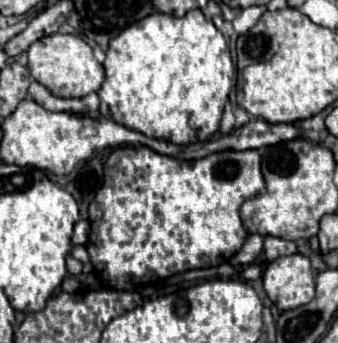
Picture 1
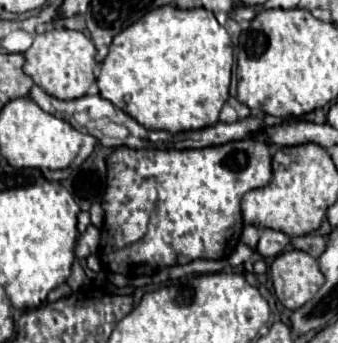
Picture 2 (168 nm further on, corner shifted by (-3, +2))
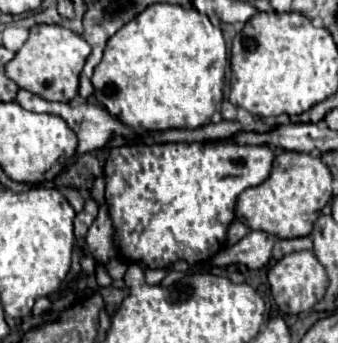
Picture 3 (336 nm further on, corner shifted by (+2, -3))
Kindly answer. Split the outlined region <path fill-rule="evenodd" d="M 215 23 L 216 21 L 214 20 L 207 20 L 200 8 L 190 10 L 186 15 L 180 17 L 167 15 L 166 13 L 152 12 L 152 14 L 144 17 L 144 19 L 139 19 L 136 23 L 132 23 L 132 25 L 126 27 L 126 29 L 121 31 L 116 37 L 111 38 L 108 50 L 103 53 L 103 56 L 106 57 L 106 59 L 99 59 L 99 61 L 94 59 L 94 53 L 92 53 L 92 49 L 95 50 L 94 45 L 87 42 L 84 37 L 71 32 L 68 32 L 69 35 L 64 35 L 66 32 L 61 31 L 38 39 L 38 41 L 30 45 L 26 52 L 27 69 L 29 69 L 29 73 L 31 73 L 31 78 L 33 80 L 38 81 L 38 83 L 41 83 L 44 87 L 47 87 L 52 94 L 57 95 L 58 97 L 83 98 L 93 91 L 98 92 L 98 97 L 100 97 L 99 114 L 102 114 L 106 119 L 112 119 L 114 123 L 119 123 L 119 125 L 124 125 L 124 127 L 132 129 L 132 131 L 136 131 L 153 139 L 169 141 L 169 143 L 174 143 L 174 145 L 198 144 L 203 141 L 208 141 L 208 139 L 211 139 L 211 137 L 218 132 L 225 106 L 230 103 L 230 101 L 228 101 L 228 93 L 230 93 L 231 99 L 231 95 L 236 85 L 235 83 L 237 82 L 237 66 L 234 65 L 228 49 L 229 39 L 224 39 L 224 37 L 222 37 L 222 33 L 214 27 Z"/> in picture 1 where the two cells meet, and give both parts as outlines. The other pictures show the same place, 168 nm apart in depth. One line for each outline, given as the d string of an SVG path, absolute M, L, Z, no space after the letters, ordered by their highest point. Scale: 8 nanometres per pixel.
M200 8L190 10L186 15L180 17L167 15L166 13L152 12L152 14L144 17L144 19L139 19L136 23L132 23L132 25L126 27L116 37L111 38L108 50L103 53L106 59L102 59L105 79L102 87L97 91L98 97L100 97L99 114L102 114L106 119L112 119L114 123L119 123L119 125L124 125L124 127L132 129L132 131L146 135L146 137L169 141L169 143L174 143L174 145L193 145L211 139L219 130L220 120L223 117L225 106L230 103L228 101L228 93L230 93L231 99L236 85L235 83L237 82L237 66L234 65L228 49L229 39L222 37L222 33L214 27L215 23L216 21L214 20L207 20Z
M61 31L38 39L27 49L27 69L31 78L47 87L49 91L62 98L83 98L88 93L97 92L102 87L105 71L102 60L94 59L94 45L84 37Z

